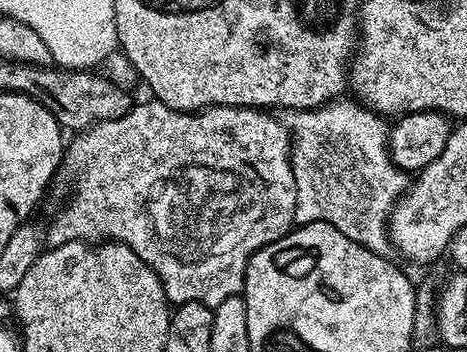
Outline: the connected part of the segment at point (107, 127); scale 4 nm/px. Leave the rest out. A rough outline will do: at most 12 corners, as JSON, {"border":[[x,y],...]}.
{"border":[[138,102],[68,140],[54,247],[127,245],[173,305],[245,290],[291,136]]}

